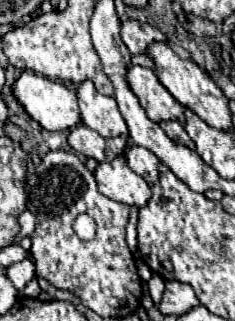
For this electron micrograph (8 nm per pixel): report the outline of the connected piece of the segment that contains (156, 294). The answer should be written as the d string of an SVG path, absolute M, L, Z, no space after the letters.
M153 274L153 278L149 280L149 292L151 292L151 298L153 298L153 304L157 304L161 300L161 294L163 294L163 278L159 274Z

